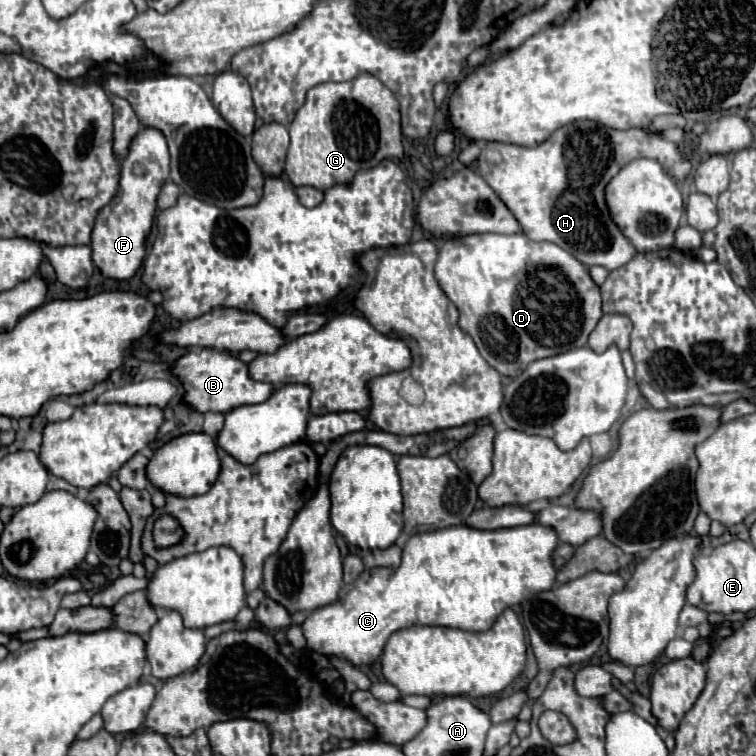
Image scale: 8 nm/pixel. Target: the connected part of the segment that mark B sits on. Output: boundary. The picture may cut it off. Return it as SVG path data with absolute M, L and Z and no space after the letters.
M188 348L188 354L174 364L174 374L186 388L184 400L198 412L230 412L244 404L258 404L264 402L274 390L274 386L268 382L252 380L248 374L248 364L238 356L214 348Z

